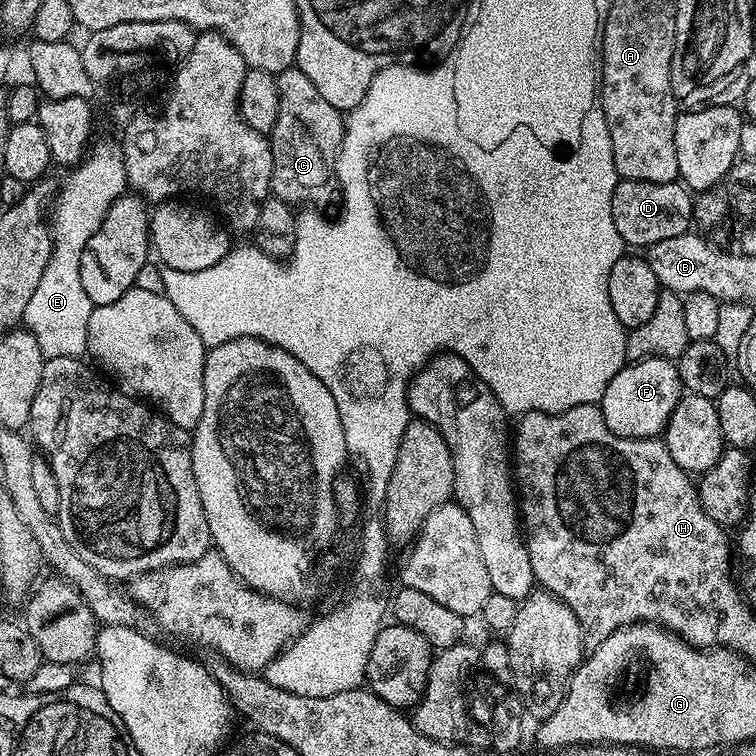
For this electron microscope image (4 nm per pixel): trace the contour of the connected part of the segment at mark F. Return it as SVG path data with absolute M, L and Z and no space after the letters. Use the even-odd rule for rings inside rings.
M655 356L625 363L624 367L618 370L618 374L610 378L610 386L606 386L606 394L602 394L598 406L602 410L606 426L614 434L622 438L650 440L663 433L681 395L682 387L677 365L673 361Z

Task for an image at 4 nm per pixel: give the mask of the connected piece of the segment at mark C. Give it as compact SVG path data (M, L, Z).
M298 67L287 68L275 73L276 85L280 101L278 102L278 118L274 122L270 133L270 143L272 146L272 191L271 195L277 196L280 200L285 200L287 204L299 206L303 200L312 200L319 194L320 188L330 184L330 177L334 172L334 164L340 147L344 141L344 121L341 109L330 106L322 94L318 94L318 86L302 74Z

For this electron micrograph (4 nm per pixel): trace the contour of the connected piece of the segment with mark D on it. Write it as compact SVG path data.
M617 179L612 199L614 226L618 226L618 234L622 234L629 249L647 250L654 242L662 242L665 238L678 238L678 234L693 227L693 203L693 193L680 182L659 184Z

